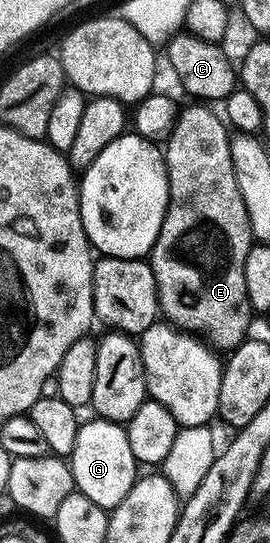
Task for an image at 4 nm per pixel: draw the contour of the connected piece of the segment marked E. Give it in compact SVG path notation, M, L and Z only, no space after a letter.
M194 105L198 107L183 106L178 112L178 120L172 129L172 133L164 144L164 154L166 156L166 172L168 173L168 205L166 206L166 216L162 222L162 228L158 234L158 240L154 242L154 247L150 250L148 262L150 268L154 270L154 276L158 282L158 301L160 311L171 324L180 329L185 329L191 333L203 333L211 344L216 343L225 349L233 349L248 338L246 331L250 327L250 302L248 293L244 285L244 263L248 261L248 253L252 246L252 236L250 234L250 222L248 221L248 209L244 209L244 197L240 197L240 185L236 185L236 169L232 169L232 149L230 148L231 132L228 124L221 114L213 111L210 105Z

